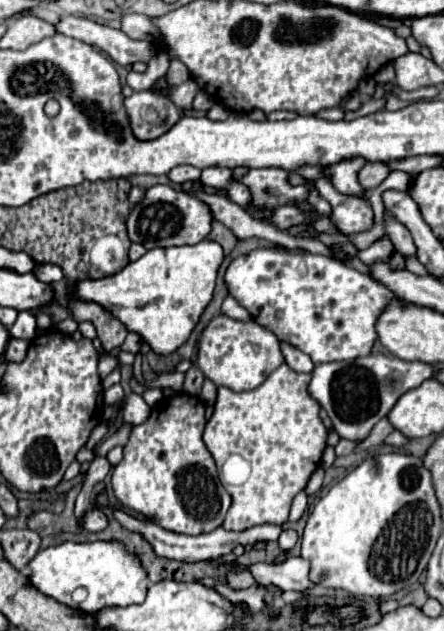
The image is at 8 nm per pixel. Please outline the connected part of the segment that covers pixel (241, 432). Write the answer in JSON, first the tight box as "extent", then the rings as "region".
{"extent":[204,363,326,531],"region":[[[282,363],[260,387],[252,391],[234,393],[226,387],[218,387],[214,413],[204,429],[204,443],[212,453],[218,469],[232,453],[238,453],[252,463],[252,475],[246,483],[238,487],[226,485],[226,491],[232,497],[232,505],[224,521],[226,529],[244,531],[252,525],[262,525],[262,523],[284,525],[288,521],[292,499],[300,491],[304,491],[310,475],[320,465],[320,459],[326,447],[326,427],[320,421],[320,415],[318,415],[320,407],[318,407],[318,401],[310,395],[308,385],[310,385],[310,373],[298,373],[290,369],[286,363]]]}

